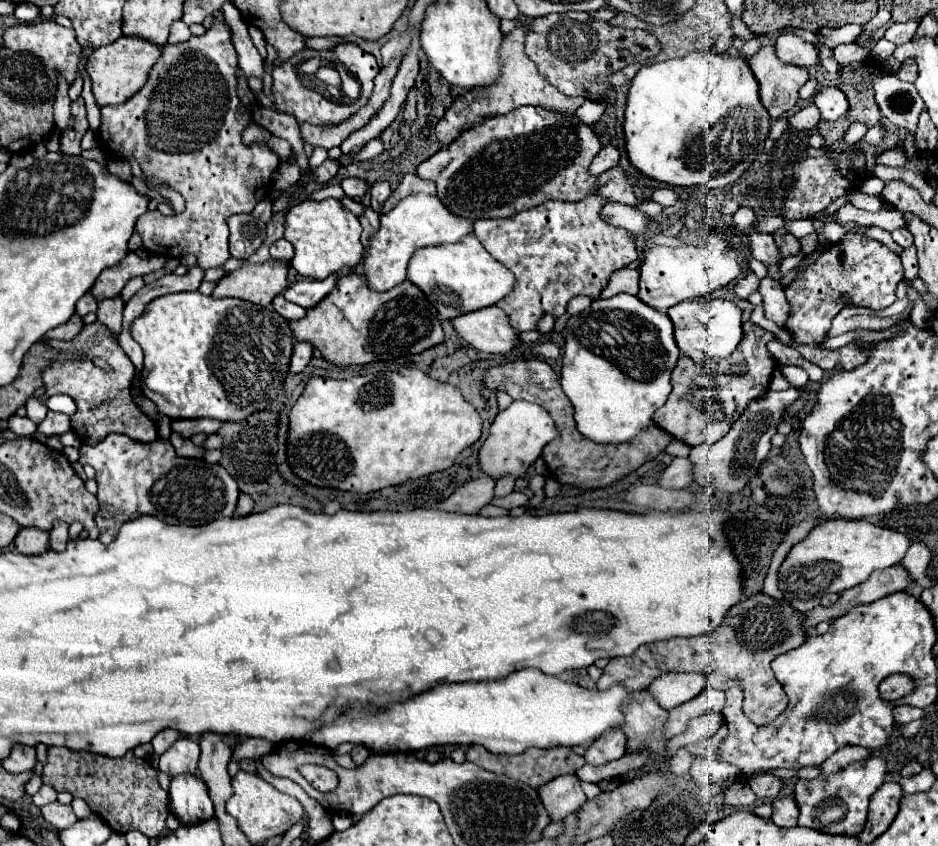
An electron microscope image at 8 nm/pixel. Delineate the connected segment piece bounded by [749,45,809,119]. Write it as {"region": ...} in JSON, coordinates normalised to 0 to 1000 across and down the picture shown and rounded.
{"region":[[[822,53],[811,56],[799,70],[799,82],[809,98],[809,117],[822,141],[833,138],[848,126],[852,117],[850,108],[862,91],[860,82],[828,72]]]}

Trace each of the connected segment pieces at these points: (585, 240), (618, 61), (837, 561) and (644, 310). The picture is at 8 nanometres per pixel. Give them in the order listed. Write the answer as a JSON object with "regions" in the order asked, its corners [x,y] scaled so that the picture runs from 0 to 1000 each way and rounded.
{"regions":[[[[628,230],[615,240],[581,238],[541,259],[513,259],[504,264],[504,275],[519,299],[549,325],[547,344],[530,356],[547,389],[572,389],[577,372],[600,372],[607,353],[615,349],[639,353],[651,323],[679,306],[675,275],[641,261],[639,247],[645,240],[647,235],[639,230]]],[[[587,15],[564,27],[560,41],[560,63],[572,77],[575,86],[602,112],[619,112],[630,119],[641,119],[654,103],[647,91],[662,84],[671,74],[688,74],[705,60],[703,48],[686,34],[651,32],[626,15]]],[[[880,616],[843,647],[828,675],[830,696],[845,720],[858,725],[871,717],[880,701],[899,701],[901,696],[924,687],[931,675],[956,668],[967,649],[969,637],[958,628],[935,623],[924,616]]],[[[662,346],[651,353],[632,356],[622,370],[607,375],[598,431],[598,457],[611,476],[615,507],[634,524],[673,521],[688,502],[696,498],[696,488],[709,479],[715,465],[713,446],[722,424],[724,413],[717,401],[715,377],[675,349]]]]}

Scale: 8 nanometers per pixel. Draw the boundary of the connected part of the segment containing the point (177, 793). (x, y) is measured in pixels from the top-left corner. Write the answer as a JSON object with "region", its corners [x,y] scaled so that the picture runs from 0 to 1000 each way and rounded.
{"region":[[[184,918],[180,933],[180,956],[193,975],[210,975],[227,968],[227,947],[219,926],[210,918]]]}

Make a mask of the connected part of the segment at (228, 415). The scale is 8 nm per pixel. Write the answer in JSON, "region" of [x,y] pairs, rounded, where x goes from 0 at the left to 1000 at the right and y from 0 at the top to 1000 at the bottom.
{"region":[[[201,344],[201,346],[184,346],[184,349],[174,349],[163,353],[150,375],[146,375],[140,382],[140,398],[150,408],[152,420],[155,420],[155,436],[152,436],[152,450],[150,450],[150,460],[155,465],[155,469],[159,469],[174,491],[178,491],[180,495],[212,495],[212,493],[223,493],[223,495],[233,495],[233,498],[259,498],[261,493],[265,493],[272,486],[278,486],[285,481],[285,476],[295,469],[304,446],[308,446],[308,427],[310,427],[310,417],[312,417],[312,401],[306,387],[306,379],[293,370],[293,365],[287,363],[276,363],[257,353],[229,353],[223,349],[216,349],[212,344]]]}

